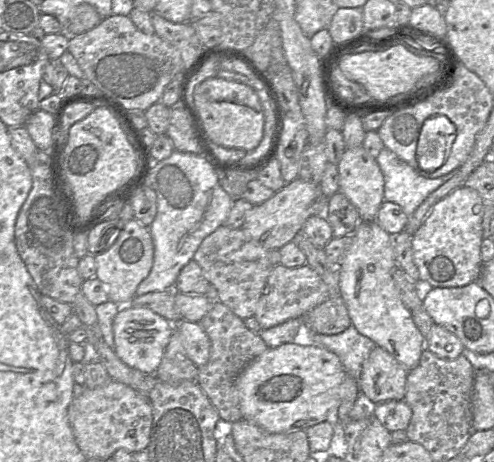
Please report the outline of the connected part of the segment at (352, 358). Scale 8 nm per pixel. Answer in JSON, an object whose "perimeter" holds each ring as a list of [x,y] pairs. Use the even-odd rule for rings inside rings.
{"perimeter":[[[353,324],[339,334],[312,334],[310,332],[297,335],[293,340],[296,344],[316,344],[338,355],[347,374],[352,376],[359,385],[359,379],[364,362],[376,343],[370,338],[360,334]]]}

